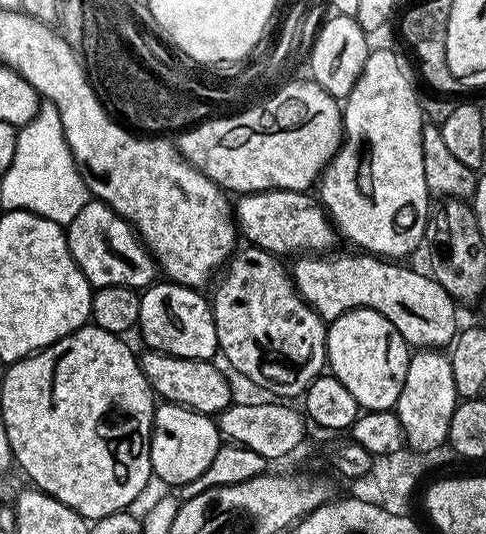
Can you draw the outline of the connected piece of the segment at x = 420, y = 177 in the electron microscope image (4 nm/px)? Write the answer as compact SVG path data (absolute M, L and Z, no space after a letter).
M371 48L368 59L364 63L364 71L360 79L356 79L356 87L352 87L350 94L344 98L344 108L342 110L342 144L339 145L337 153L330 160L330 164L322 171L320 184L316 193L322 202L323 209L326 210L334 228L339 234L342 233L351 241L351 246L365 251L371 255L377 255L383 259L406 259L409 253L414 253L418 249L418 244L426 241L426 222L430 220L432 212L432 194L428 191L426 180L424 179L424 155L420 151L420 139L422 138L422 109L418 106L418 93L414 90L414 85L410 82L410 77L406 74L406 69L402 66L402 61L390 49Z

